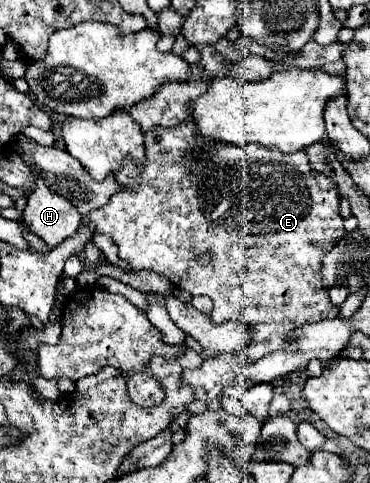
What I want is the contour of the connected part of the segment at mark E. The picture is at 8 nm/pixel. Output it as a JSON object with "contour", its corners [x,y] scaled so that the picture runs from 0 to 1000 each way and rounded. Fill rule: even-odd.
{"contour":[[[516,248],[468,261],[468,265],[441,265],[424,261],[403,273],[392,273],[392,340],[386,348],[370,344],[349,344],[349,331],[338,331],[338,340],[327,344],[327,356],[311,356],[311,369],[322,381],[343,385],[343,393],[311,402],[311,410],[295,414],[289,427],[262,431],[251,439],[241,439],[230,451],[241,455],[246,472],[257,472],[268,484],[295,484],[316,513],[322,513],[322,534],[338,538],[354,555],[354,563],[381,563],[381,559],[408,559],[441,576],[451,576],[473,596],[500,600],[522,613],[565,613],[576,621],[576,642],[570,642],[570,658],[581,663],[581,671],[614,667],[614,663],[646,663],[673,671],[678,679],[689,679],[684,687],[684,708],[678,716],[668,716],[657,729],[646,729],[646,737],[668,737],[668,745],[700,745],[711,733],[727,733],[732,725],[754,725],[776,712],[776,692],[819,671],[835,667],[868,667],[884,658],[900,658],[911,650],[911,638],[895,629],[889,621],[889,605],[873,592],[873,576],[868,576],[868,555],[873,555],[873,530],[884,522],[895,522],[895,513],[927,497],[938,489],[932,472],[927,472],[927,451],[916,443],[916,393],[905,385],[905,377],[868,360],[851,356],[841,348],[841,335],[830,327],[830,319],[819,311],[792,315],[792,319],[765,319],[754,311],[727,311],[695,298],[646,306],[646,302],[619,302],[619,298],[559,298],[565,306],[549,311],[532,298],[532,282],[527,282],[527,257]],[[538,526],[570,526],[570,551],[543,551],[532,530]]]}

